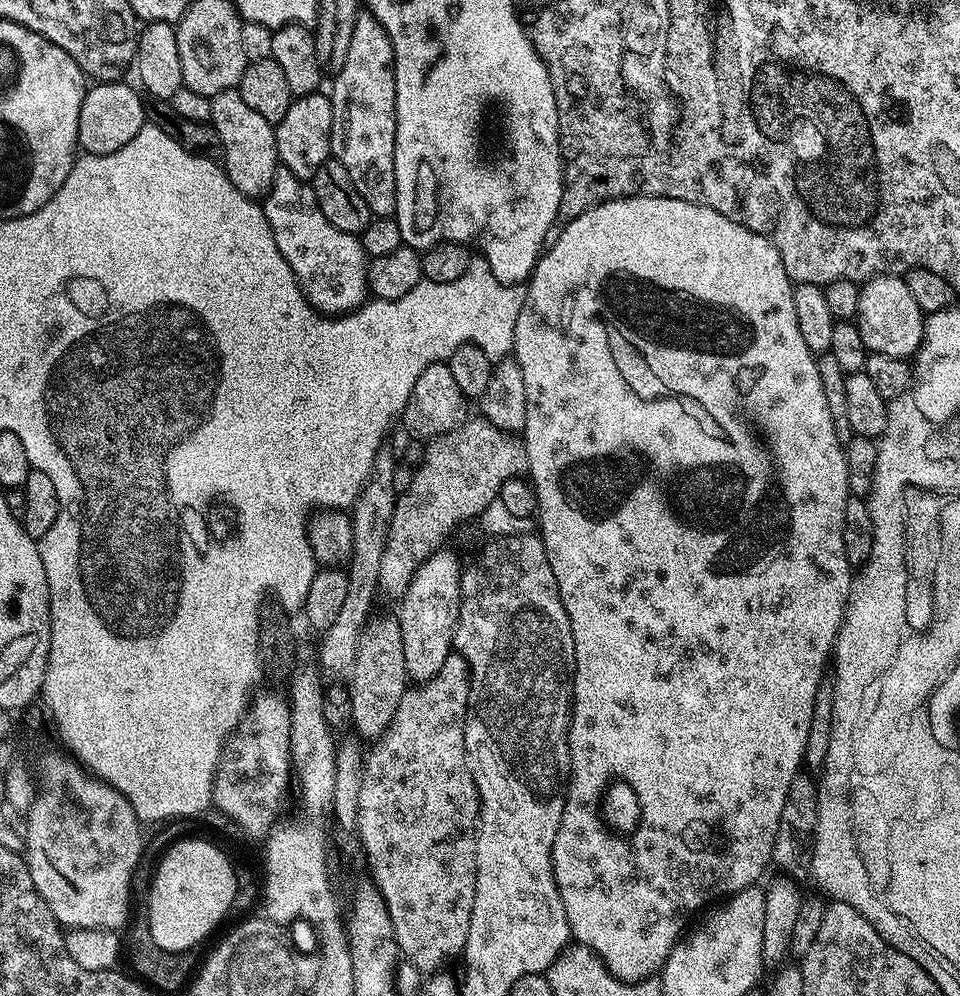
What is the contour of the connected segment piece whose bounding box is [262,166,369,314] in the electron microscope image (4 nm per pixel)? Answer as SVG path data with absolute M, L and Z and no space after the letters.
M277 167L266 189L262 207L282 258L286 258L305 298L316 311L343 314L365 303L369 291L366 253L360 245L360 237L326 222L316 207L316 195L305 181L297 178L289 168Z

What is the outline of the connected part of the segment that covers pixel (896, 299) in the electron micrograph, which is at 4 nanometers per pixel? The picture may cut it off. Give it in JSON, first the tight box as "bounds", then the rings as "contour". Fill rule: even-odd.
{"bounds":[854,274,925,358],"contour":[[[896,274],[871,276],[859,285],[858,310],[854,323],[868,352],[888,354],[890,358],[915,357],[924,337],[925,313],[921,312],[914,294],[910,294],[907,279]]]}

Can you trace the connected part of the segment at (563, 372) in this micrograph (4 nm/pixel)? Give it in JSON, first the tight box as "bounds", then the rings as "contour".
{"bounds":[511,196,853,980],"contour":[[[622,196],[619,200],[605,200],[594,208],[587,208],[581,216],[571,217],[567,223],[557,234],[556,241],[547,245],[546,251],[532,269],[526,284],[528,297],[523,297],[522,310],[517,315],[511,349],[514,357],[516,356],[514,364],[520,368],[521,381],[524,383],[525,424],[522,429],[522,453],[528,460],[528,476],[538,505],[538,532],[544,541],[560,601],[570,618],[570,630],[576,651],[576,666],[572,669],[572,711],[566,737],[566,768],[567,771],[568,768],[572,771],[572,777],[569,780],[567,777],[566,780],[568,797],[562,800],[560,825],[552,849],[552,876],[562,898],[572,940],[586,945],[590,951],[598,954],[610,974],[614,974],[619,980],[641,980],[663,969],[668,952],[685,931],[684,919],[688,912],[699,913],[705,905],[717,898],[727,898],[734,892],[741,892],[743,888],[753,887],[759,881],[756,879],[763,874],[764,867],[769,867],[776,831],[785,819],[784,803],[788,800],[788,787],[791,786],[796,771],[802,768],[809,720],[816,695],[822,687],[823,680],[820,679],[824,676],[824,667],[827,664],[829,667],[836,636],[844,620],[848,588],[852,585],[853,573],[850,571],[842,542],[842,514],[850,495],[848,463],[844,458],[845,445],[836,436],[836,427],[830,418],[830,406],[826,406],[826,394],[822,394],[822,378],[818,378],[816,356],[802,339],[802,330],[798,330],[798,316],[794,314],[792,297],[794,281],[786,274],[782,258],[768,236],[759,236],[757,232],[750,231],[738,222],[730,222],[730,218],[718,214],[718,210],[665,196]]]}

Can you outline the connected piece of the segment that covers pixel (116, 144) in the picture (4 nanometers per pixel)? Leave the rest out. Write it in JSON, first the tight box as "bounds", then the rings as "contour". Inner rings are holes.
{"bounds":[76,82,146,156],"contour":[[[96,82],[89,92],[87,89],[83,93],[77,116],[76,142],[85,153],[93,156],[110,154],[131,142],[134,134],[146,123],[145,101],[140,100],[141,93],[135,87],[132,89],[130,85],[120,83]]]}

